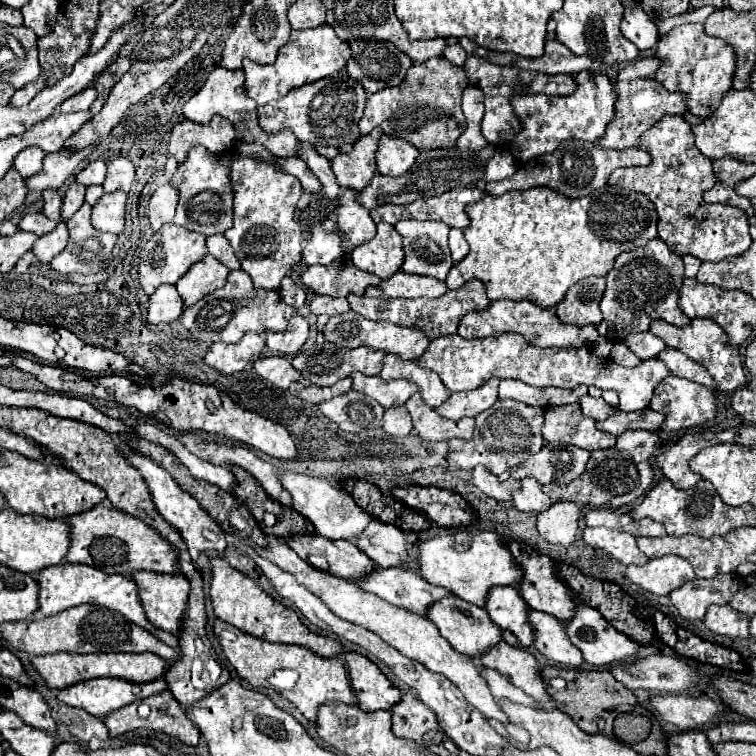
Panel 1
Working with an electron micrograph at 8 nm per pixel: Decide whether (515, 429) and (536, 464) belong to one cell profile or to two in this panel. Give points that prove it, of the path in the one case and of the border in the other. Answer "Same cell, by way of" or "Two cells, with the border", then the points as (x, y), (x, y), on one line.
Two cells, with the border (527, 456), (530, 454), (539, 453), (539, 451), (541, 451), (541, 449), (543, 448), (544, 442)

